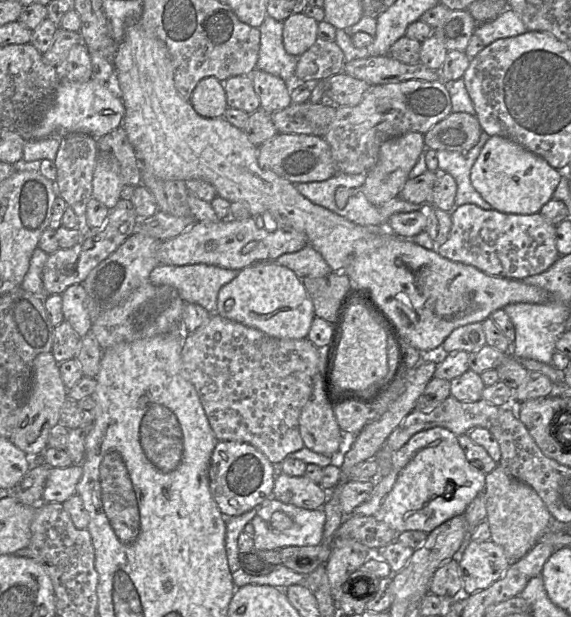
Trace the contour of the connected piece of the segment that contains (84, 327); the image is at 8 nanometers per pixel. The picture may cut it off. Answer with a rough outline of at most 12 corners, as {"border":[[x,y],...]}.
{"border":[[82,283],[62,293],[64,319],[81,338],[91,332]]}

